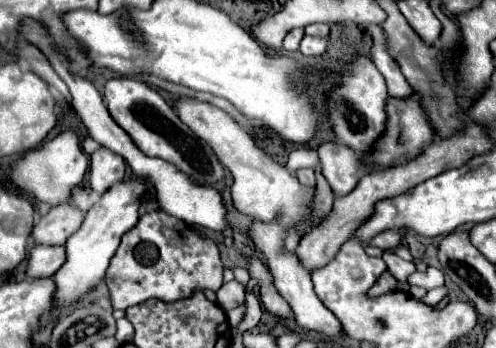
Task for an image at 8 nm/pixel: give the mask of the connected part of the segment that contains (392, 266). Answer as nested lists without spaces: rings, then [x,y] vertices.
[[[384,252],[382,258],[384,258],[386,264],[388,264],[388,272],[390,272],[396,280],[400,280],[400,282],[406,282],[406,278],[416,270],[416,268],[414,268],[414,262],[412,262],[412,266],[406,266],[406,262],[404,262],[402,258],[398,258],[394,252]]]

